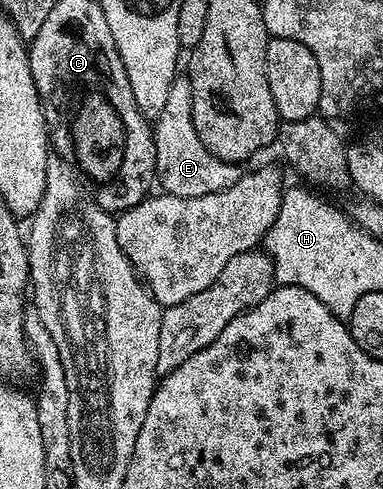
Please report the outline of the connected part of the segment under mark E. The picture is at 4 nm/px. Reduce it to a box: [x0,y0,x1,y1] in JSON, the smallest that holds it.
[153,77,240,197]

